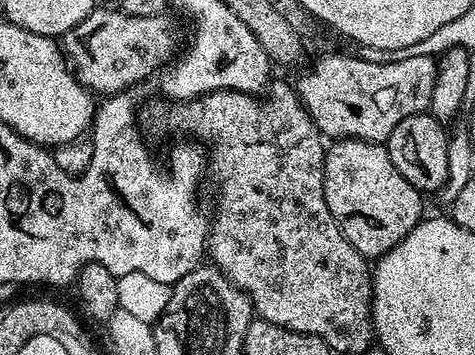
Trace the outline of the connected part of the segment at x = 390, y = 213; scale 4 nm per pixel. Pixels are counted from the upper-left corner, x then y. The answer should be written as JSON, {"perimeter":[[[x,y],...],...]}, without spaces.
{"perimeter":[[[335,140],[332,145],[323,158],[323,189],[329,214],[353,250],[368,258],[384,256],[424,219],[424,193],[393,166],[393,158],[389,158],[383,144],[368,140]]]}

